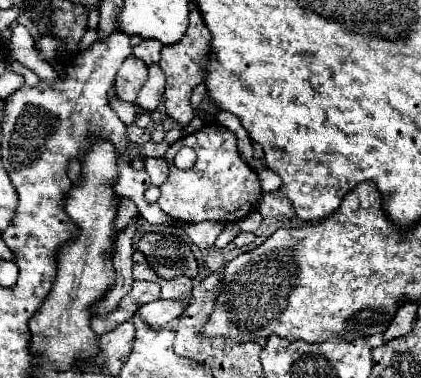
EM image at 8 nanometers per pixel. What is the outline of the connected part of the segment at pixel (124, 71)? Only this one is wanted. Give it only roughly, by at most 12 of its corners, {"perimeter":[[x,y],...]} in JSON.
{"perimeter":[[126,57],[116,73],[116,95],[134,101],[146,81],[146,63]]}

